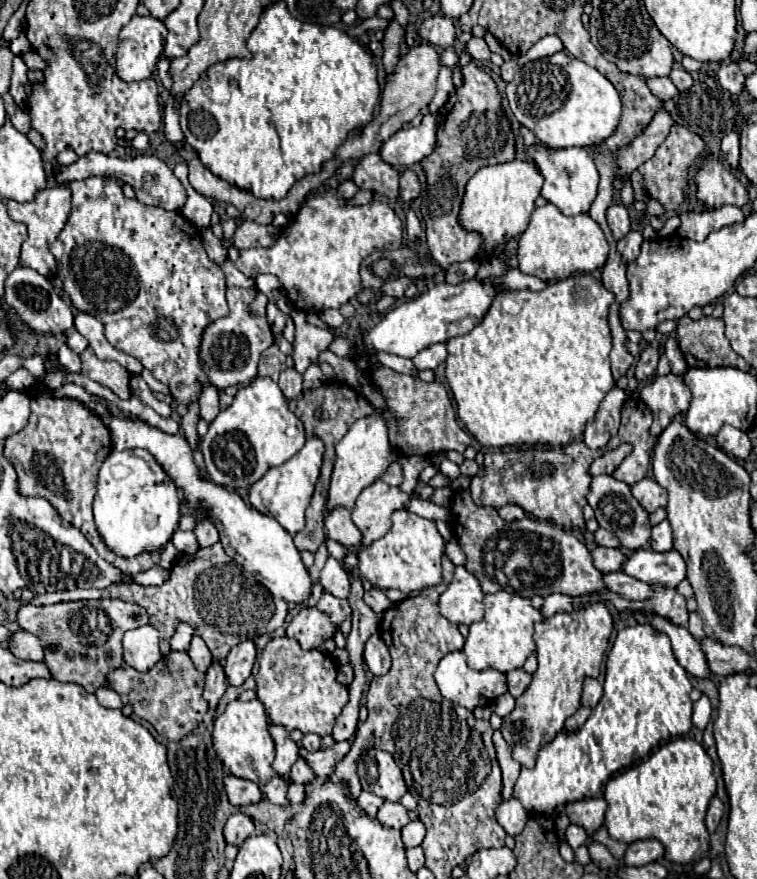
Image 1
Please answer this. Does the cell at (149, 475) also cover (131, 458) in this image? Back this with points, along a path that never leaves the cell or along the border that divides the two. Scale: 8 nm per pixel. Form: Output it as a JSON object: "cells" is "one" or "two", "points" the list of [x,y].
{"cells":"one","points":[[138,469]]}

